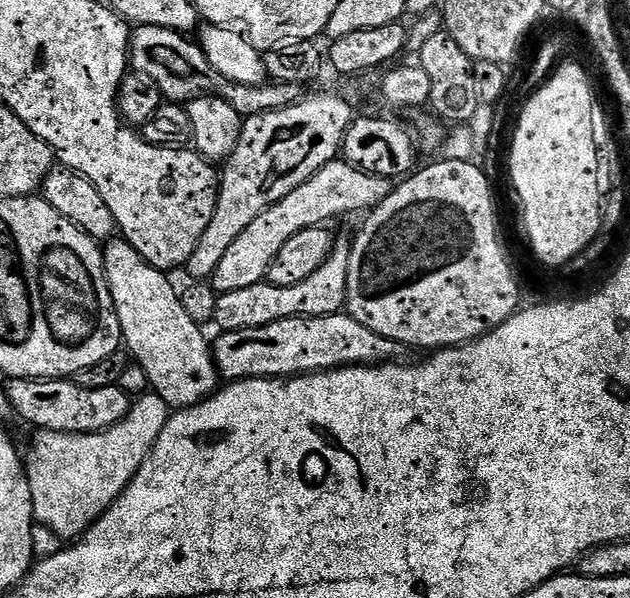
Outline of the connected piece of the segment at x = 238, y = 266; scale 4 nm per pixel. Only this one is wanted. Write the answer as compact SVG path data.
M335 161L324 165L324 169L320 169L311 179L304 181L304 185L292 189L292 193L288 193L288 197L284 197L279 203L272 205L264 213L260 213L260 217L256 217L256 221L252 221L252 225L248 225L248 229L244 229L244 233L240 233L240 237L236 237L236 241L232 241L228 253L224 253L220 265L216 265L214 270L212 286L215 292L232 293L233 291L248 291L257 288L261 284L258 282L263 282L266 279L266 274L276 253L280 253L280 249L284 249L284 241L288 241L288 237L296 237L296 233L309 227L321 227L329 224L329 219L334 219L337 215L350 215L353 211L366 211L369 207L370 210L377 208L378 204L390 196L391 190L391 180L381 179L375 175L365 175L351 163Z

